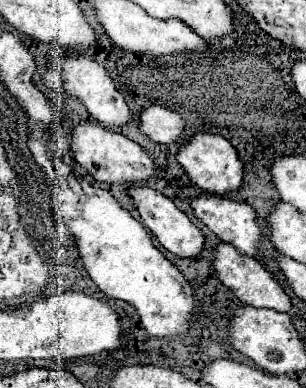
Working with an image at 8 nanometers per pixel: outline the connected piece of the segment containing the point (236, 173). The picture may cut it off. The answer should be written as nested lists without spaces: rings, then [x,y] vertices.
[[[198,132],[192,136],[192,140],[186,146],[180,146],[180,152],[176,158],[180,166],[188,172],[190,180],[202,190],[206,190],[208,194],[226,196],[230,192],[238,192],[244,186],[244,162],[238,150],[224,136]]]

